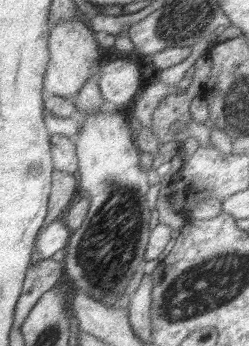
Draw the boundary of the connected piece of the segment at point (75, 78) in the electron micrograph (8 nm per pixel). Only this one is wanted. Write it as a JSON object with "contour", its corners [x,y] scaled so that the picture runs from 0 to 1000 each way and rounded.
{"contour":[[[301,46],[285,58],[237,64],[229,75],[205,75],[189,139],[197,139],[197,185],[173,220],[173,260],[197,277],[245,277],[245,283],[301,277],[309,260],[325,260],[325,249],[357,231],[373,197],[398,191],[390,179],[398,127],[382,116],[382,92],[325,46]]]}

